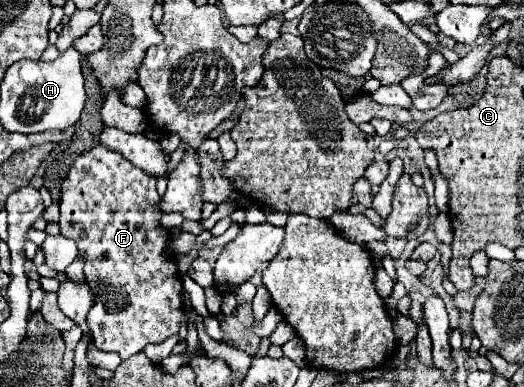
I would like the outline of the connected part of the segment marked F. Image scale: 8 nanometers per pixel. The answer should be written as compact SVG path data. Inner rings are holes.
M101 144L75 156L63 180L61 232L77 242L85 260L93 260L85 268L95 294L87 324L95 346L103 352L117 352L123 360L151 342L159 344L177 334L183 316L181 276L173 256L165 252L159 202L155 178Z

